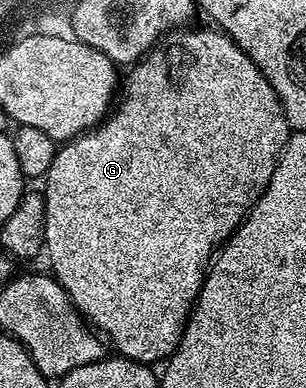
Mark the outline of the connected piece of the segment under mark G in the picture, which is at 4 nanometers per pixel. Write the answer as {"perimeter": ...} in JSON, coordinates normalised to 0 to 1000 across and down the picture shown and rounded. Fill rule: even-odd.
{"perimeter":[[[690,70],[637,72],[565,80],[533,95],[467,149],[428,168],[415,178],[418,198],[408,206],[402,198],[386,255],[359,296],[330,309],[310,330],[288,332],[235,361],[206,363],[183,384],[176,418],[163,418],[154,454],[137,464],[150,521],[144,649],[170,678],[167,709],[180,711],[222,765],[248,781],[248,794],[291,838],[337,858],[359,887],[366,874],[369,892],[392,905],[382,910],[402,925],[487,943],[510,943],[520,928],[546,930],[575,907],[601,843],[614,838],[614,817],[641,786],[654,740],[667,732],[673,683],[696,668],[709,642],[797,570],[814,541],[837,528],[843,510],[869,490],[948,348],[922,263],[895,222],[882,222],[882,211],[856,191],[856,180],[843,180],[830,157],[729,82]]]}

